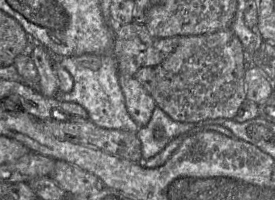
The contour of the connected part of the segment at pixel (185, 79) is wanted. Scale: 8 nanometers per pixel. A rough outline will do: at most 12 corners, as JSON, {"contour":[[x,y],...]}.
{"contour":[[231,29],[183,36],[151,94],[177,122],[232,120],[246,100]]}

